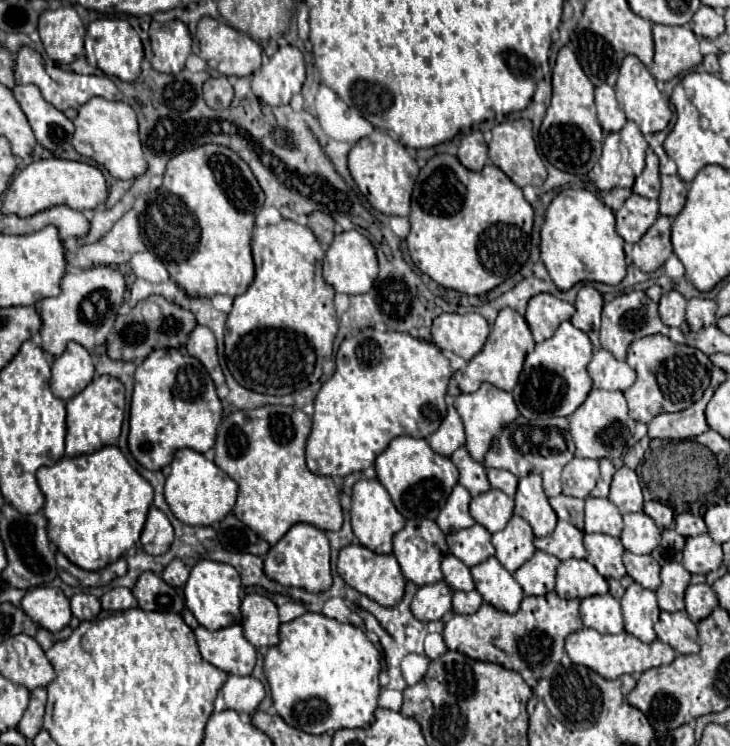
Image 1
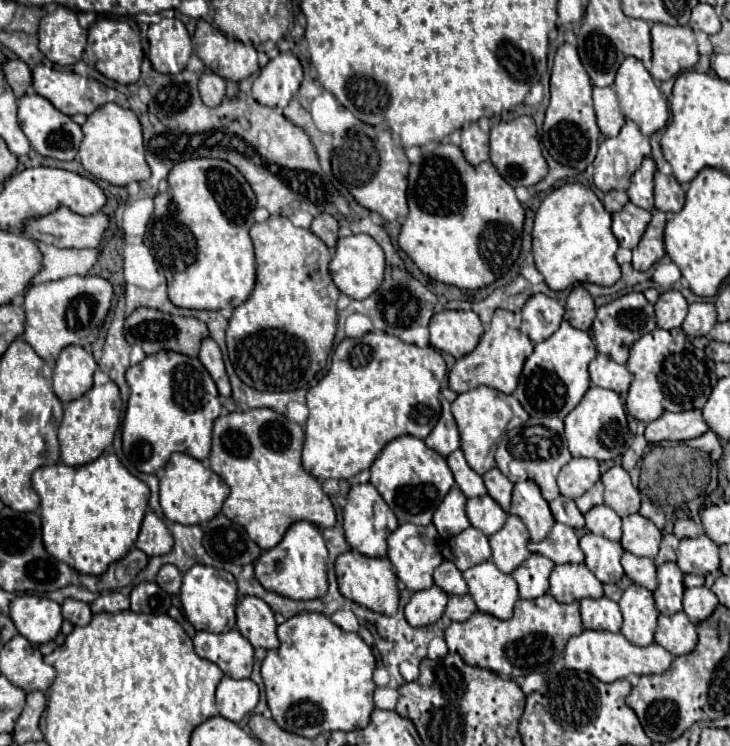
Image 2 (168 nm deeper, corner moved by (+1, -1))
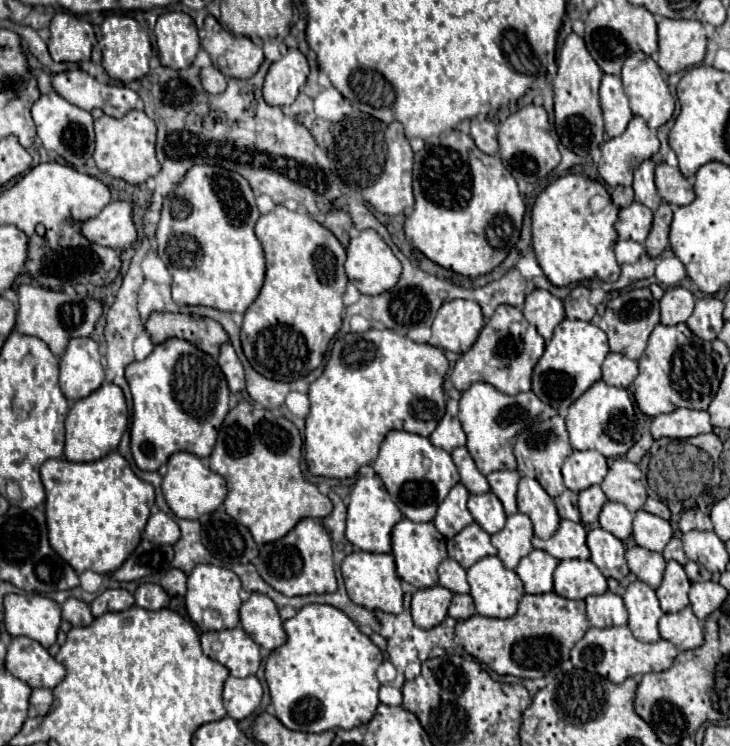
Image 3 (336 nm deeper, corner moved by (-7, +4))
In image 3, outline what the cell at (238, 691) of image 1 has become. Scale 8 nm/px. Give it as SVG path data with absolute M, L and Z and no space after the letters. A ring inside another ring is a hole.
M228 676L224 682L224 708L234 720L248 718L262 700L262 684L256 676L236 678Z

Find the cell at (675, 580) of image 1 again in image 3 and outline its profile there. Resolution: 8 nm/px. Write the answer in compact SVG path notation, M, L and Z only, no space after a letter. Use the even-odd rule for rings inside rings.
M670 560L666 564L664 572L664 582L656 590L660 606L664 612L680 612L682 608L688 606L688 590L690 590L690 580L684 572L684 568Z

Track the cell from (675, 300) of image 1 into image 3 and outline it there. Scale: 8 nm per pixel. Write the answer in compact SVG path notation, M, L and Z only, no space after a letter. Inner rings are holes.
M684 286L668 288L664 298L660 300L660 322L668 326L686 322L694 310L694 304L696 304L694 294Z

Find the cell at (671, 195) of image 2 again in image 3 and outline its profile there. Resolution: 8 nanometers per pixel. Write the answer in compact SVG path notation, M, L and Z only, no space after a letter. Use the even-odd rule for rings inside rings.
M666 162L656 166L656 188L662 200L672 206L684 206L694 200L692 184L678 168L670 168Z

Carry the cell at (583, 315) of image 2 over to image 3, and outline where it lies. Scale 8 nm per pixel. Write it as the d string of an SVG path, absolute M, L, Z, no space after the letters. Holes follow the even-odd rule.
M576 286L566 298L564 298L564 308L568 318L578 318L590 322L596 314L596 308L590 304L590 288L586 286Z

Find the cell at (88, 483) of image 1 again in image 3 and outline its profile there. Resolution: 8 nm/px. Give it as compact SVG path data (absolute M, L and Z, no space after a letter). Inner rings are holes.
M110 452L96 462L68 462L68 460L46 460L40 466L40 476L46 488L46 522L48 538L52 548L80 574L92 570L98 574L110 574L122 566L122 562L134 552L142 538L142 530L154 506L152 484L140 480L126 458L120 452Z

